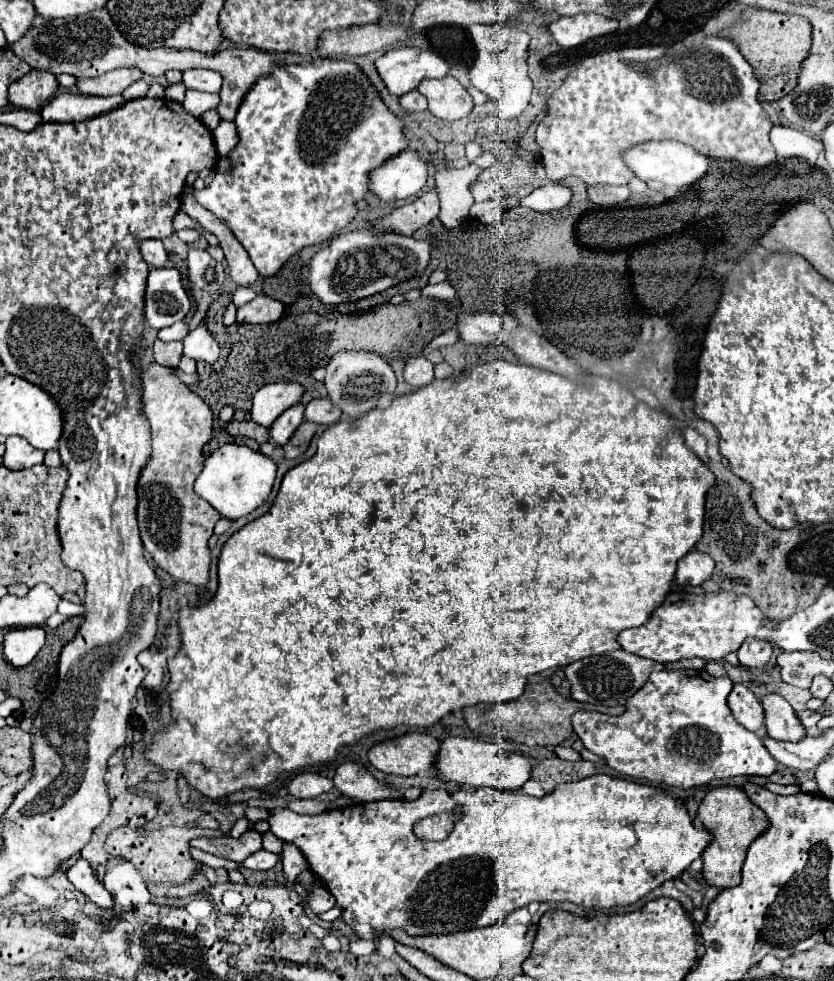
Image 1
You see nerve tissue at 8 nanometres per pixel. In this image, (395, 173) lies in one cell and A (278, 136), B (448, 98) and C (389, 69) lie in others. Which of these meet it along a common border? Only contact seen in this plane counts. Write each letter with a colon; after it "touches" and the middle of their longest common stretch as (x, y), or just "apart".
A: touches (382, 165)
B: apart
C: apart

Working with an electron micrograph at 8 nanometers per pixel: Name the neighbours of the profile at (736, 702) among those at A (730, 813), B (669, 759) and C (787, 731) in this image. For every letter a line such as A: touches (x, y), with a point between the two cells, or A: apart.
A: apart
B: touches (735, 718)
C: touches (763, 715)

